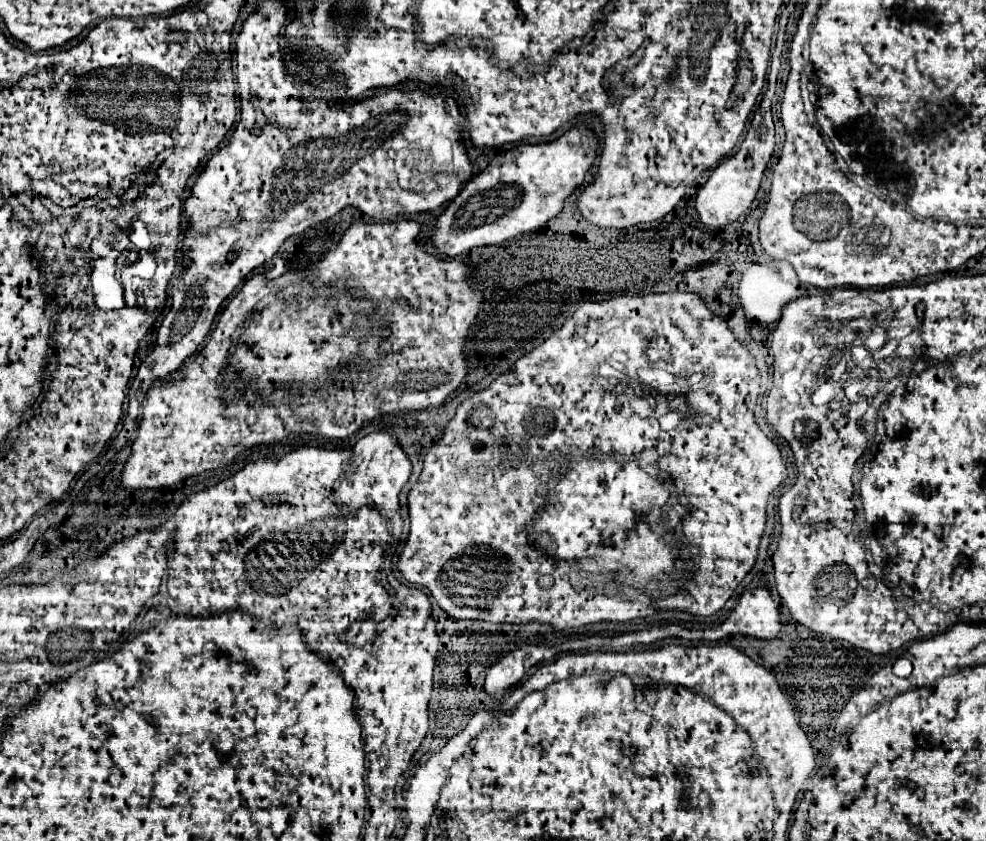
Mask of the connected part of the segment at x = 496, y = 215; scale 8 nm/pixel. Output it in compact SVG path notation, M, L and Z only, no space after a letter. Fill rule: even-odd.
M587 126L571 128L561 138L547 144L521 144L513 150L499 152L481 174L473 176L465 184L465 188L455 196L455 200L447 206L447 210L437 218L435 228L429 236L429 242L441 254L455 258L465 252L471 252L473 248L501 246L505 240L517 234L539 230L561 212L565 198L571 196L577 186L581 186L583 176L593 166L595 156L597 156L597 140L595 140L595 134Z

